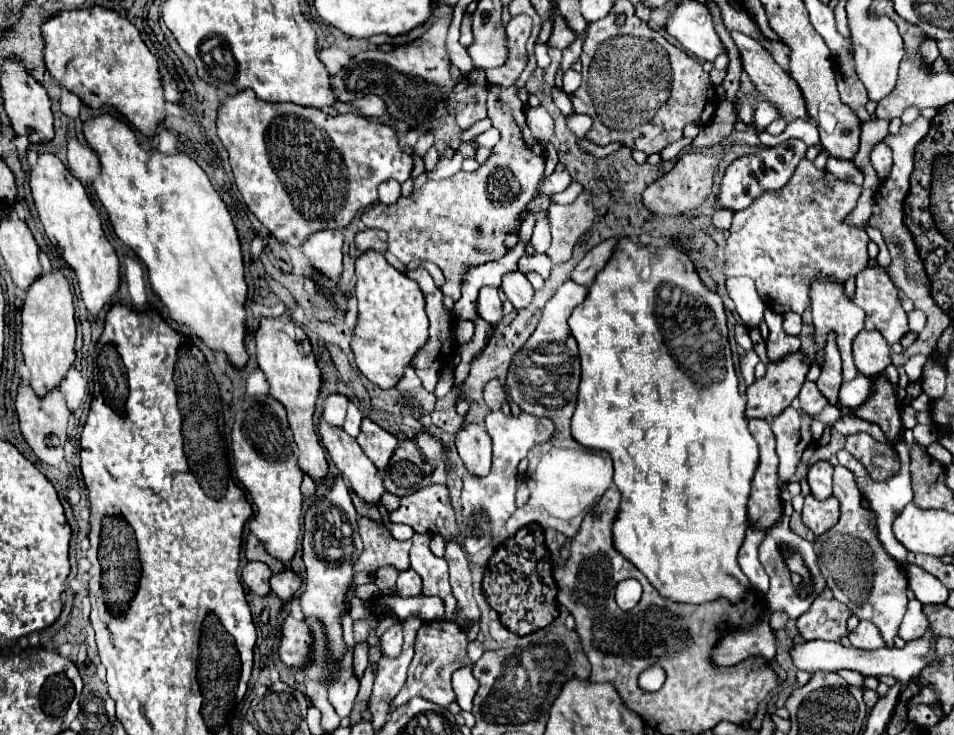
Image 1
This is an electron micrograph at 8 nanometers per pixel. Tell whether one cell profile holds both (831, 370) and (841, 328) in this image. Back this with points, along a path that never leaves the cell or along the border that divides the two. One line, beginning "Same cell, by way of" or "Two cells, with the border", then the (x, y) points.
Two cells, with the border (821, 365), (824, 363), (824, 348), (827, 344), (827, 337), (829, 335), (833, 335), (838, 350), (841, 354), (843, 383)

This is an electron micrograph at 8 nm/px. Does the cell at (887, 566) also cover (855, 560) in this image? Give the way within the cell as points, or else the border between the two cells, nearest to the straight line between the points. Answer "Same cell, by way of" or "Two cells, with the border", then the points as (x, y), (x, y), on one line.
Same cell, by way of (871, 561)

